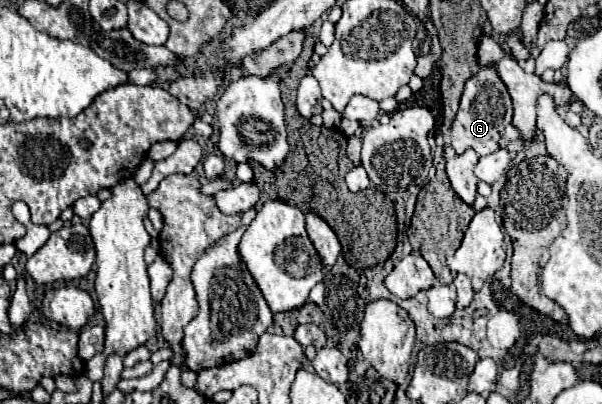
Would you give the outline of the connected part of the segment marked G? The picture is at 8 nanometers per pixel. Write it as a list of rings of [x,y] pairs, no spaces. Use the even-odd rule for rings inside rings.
[[[481,67],[477,75],[473,75],[465,83],[465,91],[461,97],[459,111],[455,115],[455,121],[451,125],[451,145],[457,155],[461,155],[467,149],[473,149],[479,157],[491,155],[499,149],[499,141],[505,133],[505,127],[511,123],[511,97],[499,79],[497,71],[493,67]]]

